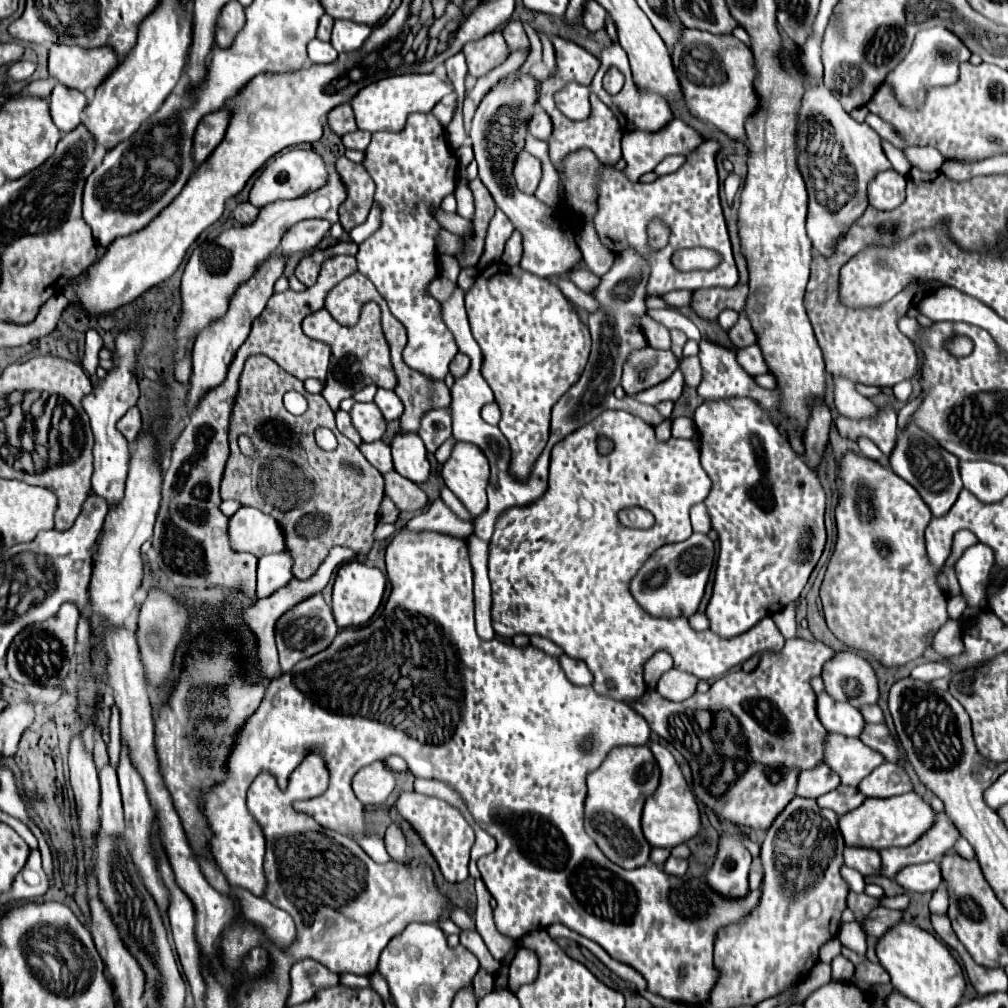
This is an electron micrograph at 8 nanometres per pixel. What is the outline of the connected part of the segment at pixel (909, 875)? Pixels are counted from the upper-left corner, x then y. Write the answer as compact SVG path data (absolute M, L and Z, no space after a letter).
M926 862L902 868L894 880L908 892L936 892L942 882L942 874L938 862Z

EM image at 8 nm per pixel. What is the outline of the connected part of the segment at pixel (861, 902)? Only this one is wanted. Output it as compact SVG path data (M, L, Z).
M850 892L848 896L848 908L854 912L858 924L862 924L868 918L868 914L880 906L882 906L880 898L872 898L866 894L856 894L856 892Z

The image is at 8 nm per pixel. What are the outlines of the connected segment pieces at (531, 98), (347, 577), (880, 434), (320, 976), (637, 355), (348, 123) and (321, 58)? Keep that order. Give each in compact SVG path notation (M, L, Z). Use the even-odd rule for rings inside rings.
M512 72L506 78L502 78L480 102L470 128L470 138L474 146L474 156L478 162L478 176L482 184L490 190L494 202L514 224L516 230L522 232L522 244L524 244L524 256L520 262L520 268L526 272L532 272L540 278L554 278L568 274L572 268L578 266L582 260L582 254L578 250L578 244L574 240L572 230L566 228L566 224L558 218L558 210L542 204L532 194L524 194L514 184L514 178L504 170L514 168L514 160L518 158L518 152L524 150L524 142L528 136L526 124L530 122L530 116L534 114L534 106L538 104L538 80L532 74Z
M352 560L346 562L336 576L334 582L334 594L332 594L332 610L334 610L334 618L338 628L348 628L348 626L362 626L366 624L374 612L378 610L384 590L386 590L386 576L374 568L374 566L366 566L364 562Z
M892 406L880 408L878 418L850 420L846 416L838 416L834 424L836 424L840 436L844 436L848 440L868 438L886 456L890 456L890 452L892 452L892 448L896 444L896 410Z
M298 960L290 968L292 992L288 996L288 1006L304 1004L316 996L322 988L332 988L340 984L340 976L330 972L326 966L318 964L316 960Z
M642 348L638 352L632 352L624 364L622 388L626 390L628 396L634 396L670 378L678 364L680 358L674 356L670 350L664 352L654 348Z
M350 104L336 106L334 112L328 114L328 124L330 124L330 128L332 128L338 136L344 136L344 134L348 134L348 132L358 130L356 120L354 120L354 112L352 112Z
M316 38L308 44L308 56L312 64L328 64L338 58L338 52L334 52L334 46L330 42L322 42Z

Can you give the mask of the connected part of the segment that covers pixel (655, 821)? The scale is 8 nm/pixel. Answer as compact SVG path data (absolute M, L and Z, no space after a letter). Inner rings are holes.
M659 742L650 744L652 754L658 760L658 766L662 770L662 778L660 778L660 786L656 790L654 796L650 796L644 804L644 812L642 812L642 830L646 840L652 846L662 846L662 848L674 848L678 844L688 842L690 838L694 838L700 828L702 828L702 820L700 820L700 808L696 802L696 796L690 792L674 756L664 748Z

